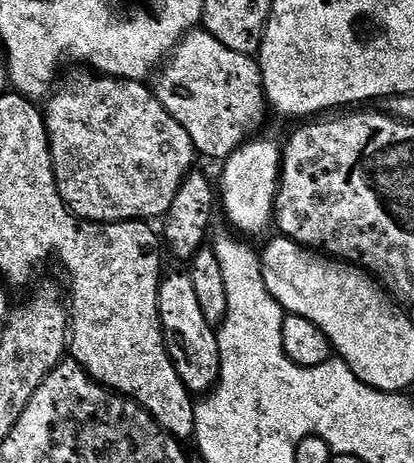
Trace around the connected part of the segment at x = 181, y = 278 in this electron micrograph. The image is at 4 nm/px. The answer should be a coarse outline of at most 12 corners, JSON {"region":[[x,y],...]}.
{"region":[[190,272],[160,280],[159,319],[179,340],[178,371],[203,395],[219,384],[219,334]]}

